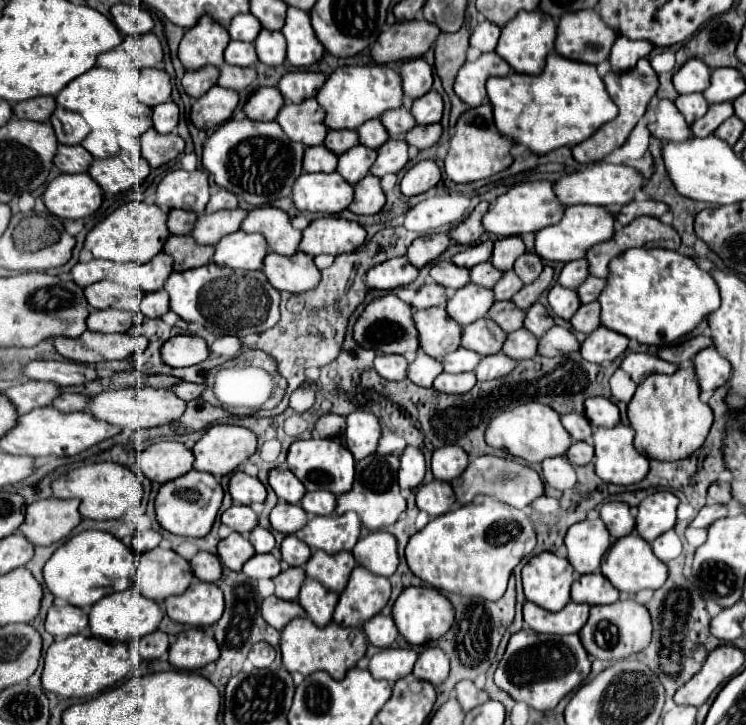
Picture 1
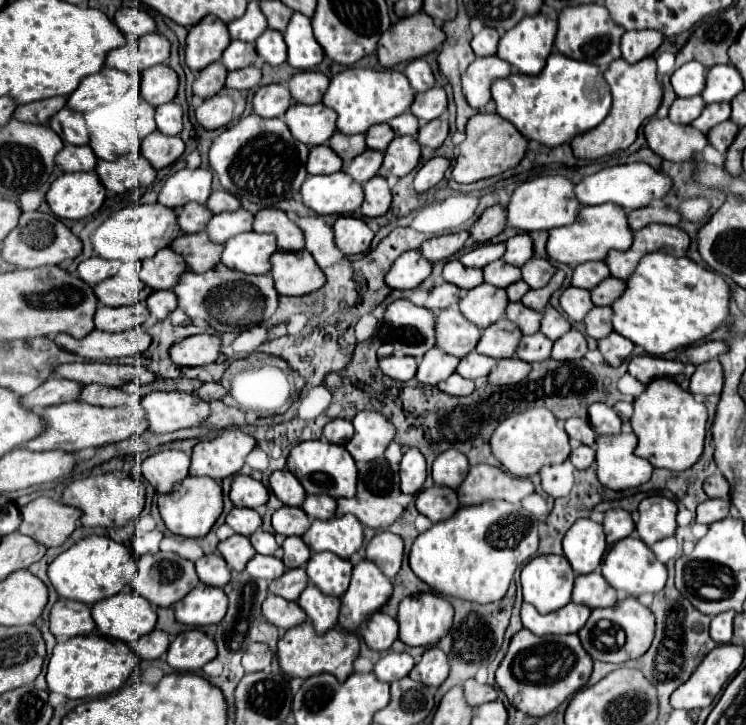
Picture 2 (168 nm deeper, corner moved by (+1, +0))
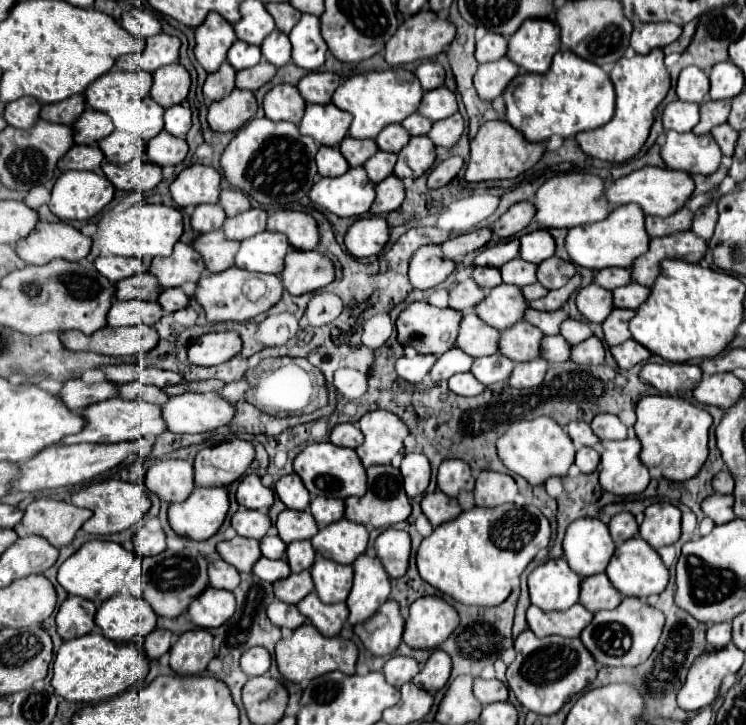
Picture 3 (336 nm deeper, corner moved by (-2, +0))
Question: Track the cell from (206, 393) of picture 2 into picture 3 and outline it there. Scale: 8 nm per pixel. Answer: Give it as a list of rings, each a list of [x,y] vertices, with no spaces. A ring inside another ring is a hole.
[[[245,380],[231,382],[231,384],[225,384],[225,386],[221,388],[219,396],[221,396],[221,398],[225,398],[229,404],[235,404],[235,402],[239,402],[239,400],[243,398],[243,394],[245,394],[245,390],[247,390],[247,388],[249,388],[249,384],[247,384]]]

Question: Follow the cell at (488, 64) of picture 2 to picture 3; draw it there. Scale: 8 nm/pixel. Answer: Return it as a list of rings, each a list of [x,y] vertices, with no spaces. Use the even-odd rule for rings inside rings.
[[[505,56],[495,62],[479,64],[477,74],[473,78],[479,98],[481,100],[495,100],[497,96],[501,96],[503,90],[507,88],[507,84],[515,78],[517,70],[519,68]]]

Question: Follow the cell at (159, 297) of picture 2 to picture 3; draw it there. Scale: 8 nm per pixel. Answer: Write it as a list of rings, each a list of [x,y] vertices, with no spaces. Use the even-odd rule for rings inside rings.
[[[167,288],[167,290],[161,290],[157,302],[165,310],[165,314],[173,314],[189,304],[189,296],[181,288]]]

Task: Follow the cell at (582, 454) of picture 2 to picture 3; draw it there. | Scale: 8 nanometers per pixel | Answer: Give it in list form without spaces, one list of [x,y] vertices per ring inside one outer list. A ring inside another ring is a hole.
[[[579,448],[577,456],[575,456],[575,464],[585,474],[595,472],[599,466],[599,454],[593,448]]]

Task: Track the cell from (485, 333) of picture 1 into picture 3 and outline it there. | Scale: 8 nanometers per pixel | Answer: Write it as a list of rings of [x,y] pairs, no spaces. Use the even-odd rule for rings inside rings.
[[[517,322],[515,326],[501,332],[499,352],[513,362],[527,362],[539,356],[539,342],[543,334],[529,322]]]

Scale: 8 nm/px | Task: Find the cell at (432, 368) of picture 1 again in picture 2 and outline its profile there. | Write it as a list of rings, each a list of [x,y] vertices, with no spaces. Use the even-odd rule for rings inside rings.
[[[432,348],[420,360],[416,378],[422,384],[436,386],[438,382],[442,382],[444,378],[448,378],[450,374],[454,374],[458,364],[460,364],[460,360],[456,356],[450,356],[450,354],[444,354],[442,350],[438,350],[438,348]]]

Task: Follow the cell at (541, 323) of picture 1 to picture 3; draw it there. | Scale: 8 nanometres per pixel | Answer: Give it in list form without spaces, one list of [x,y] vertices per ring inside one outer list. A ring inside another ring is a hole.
[[[567,318],[563,324],[561,324],[561,336],[569,342],[569,344],[577,344],[577,342],[583,342],[591,336],[593,332],[589,330],[589,326],[585,322],[577,322],[577,320],[571,320]]]

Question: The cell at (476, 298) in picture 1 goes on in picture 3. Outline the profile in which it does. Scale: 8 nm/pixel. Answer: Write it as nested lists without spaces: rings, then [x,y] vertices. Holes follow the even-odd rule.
[[[499,284],[487,292],[487,296],[475,306],[475,312],[485,324],[501,332],[507,330],[507,326],[523,320],[525,308],[527,300],[517,286]]]

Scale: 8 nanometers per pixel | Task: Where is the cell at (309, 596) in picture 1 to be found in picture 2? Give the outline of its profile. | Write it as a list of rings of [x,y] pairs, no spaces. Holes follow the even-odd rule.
[[[312,584],[306,586],[306,590],[298,598],[300,608],[306,612],[310,622],[314,624],[318,634],[326,634],[332,630],[338,622],[338,610],[340,610],[340,598],[336,596],[324,596],[320,590]]]

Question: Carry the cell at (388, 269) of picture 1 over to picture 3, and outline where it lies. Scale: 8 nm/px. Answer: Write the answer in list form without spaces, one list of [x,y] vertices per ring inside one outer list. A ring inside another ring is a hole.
[[[421,246],[409,262],[409,282],[413,288],[433,288],[455,270],[455,262],[443,258],[439,246]]]

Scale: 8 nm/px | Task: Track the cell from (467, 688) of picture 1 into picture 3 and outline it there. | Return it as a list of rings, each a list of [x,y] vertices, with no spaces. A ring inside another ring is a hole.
[[[475,678],[475,682],[473,682],[473,694],[485,706],[485,704],[491,704],[491,702],[507,700],[507,686],[503,682],[499,682],[499,680]]]

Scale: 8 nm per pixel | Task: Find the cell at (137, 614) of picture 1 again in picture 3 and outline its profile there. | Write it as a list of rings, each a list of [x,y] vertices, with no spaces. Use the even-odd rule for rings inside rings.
[[[119,594],[99,606],[95,624],[101,628],[101,634],[105,638],[119,642],[137,642],[155,630],[157,614],[143,598]]]

